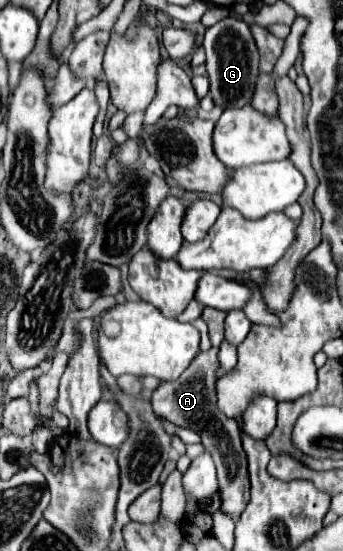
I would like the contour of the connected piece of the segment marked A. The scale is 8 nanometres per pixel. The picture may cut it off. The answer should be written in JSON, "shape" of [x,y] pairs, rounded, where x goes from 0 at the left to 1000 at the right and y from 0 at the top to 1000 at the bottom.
{"shape":[[[612,632],[606,639],[577,639],[571,653],[554,661],[554,668],[542,668],[542,675],[531,675],[531,682],[519,690],[472,693],[449,708],[443,740],[449,740],[449,751],[461,751],[461,759],[472,759],[472,762],[490,762],[490,766],[501,766],[513,773],[554,773],[571,784],[583,780],[589,806],[618,820],[630,849],[636,849],[636,878],[641,878],[641,904],[647,904],[641,926],[653,933],[665,933],[688,947],[688,944],[700,944],[717,915],[729,911],[729,871],[723,871],[723,849],[717,849],[717,824],[711,824],[706,806],[700,806],[694,770],[682,770],[682,762],[653,755],[647,748],[636,751],[636,740],[630,740],[630,719],[624,719],[624,697],[630,697],[624,675],[630,672],[636,672],[636,632]]]}

